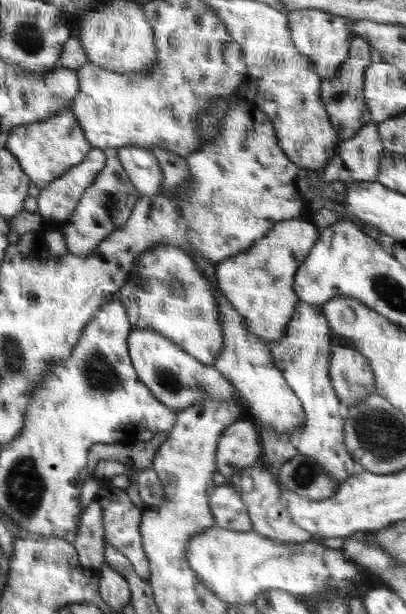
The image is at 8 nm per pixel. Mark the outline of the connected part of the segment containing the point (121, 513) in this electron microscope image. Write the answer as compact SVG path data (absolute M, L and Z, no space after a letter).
M110 479L98 480L100 489L96 500L102 508L103 527L105 532L105 542L121 552L139 574L140 578L148 581L151 577L151 563L148 562L147 554L144 553L143 537L140 532L140 524L143 510L139 509L126 493L126 490L116 488Z

